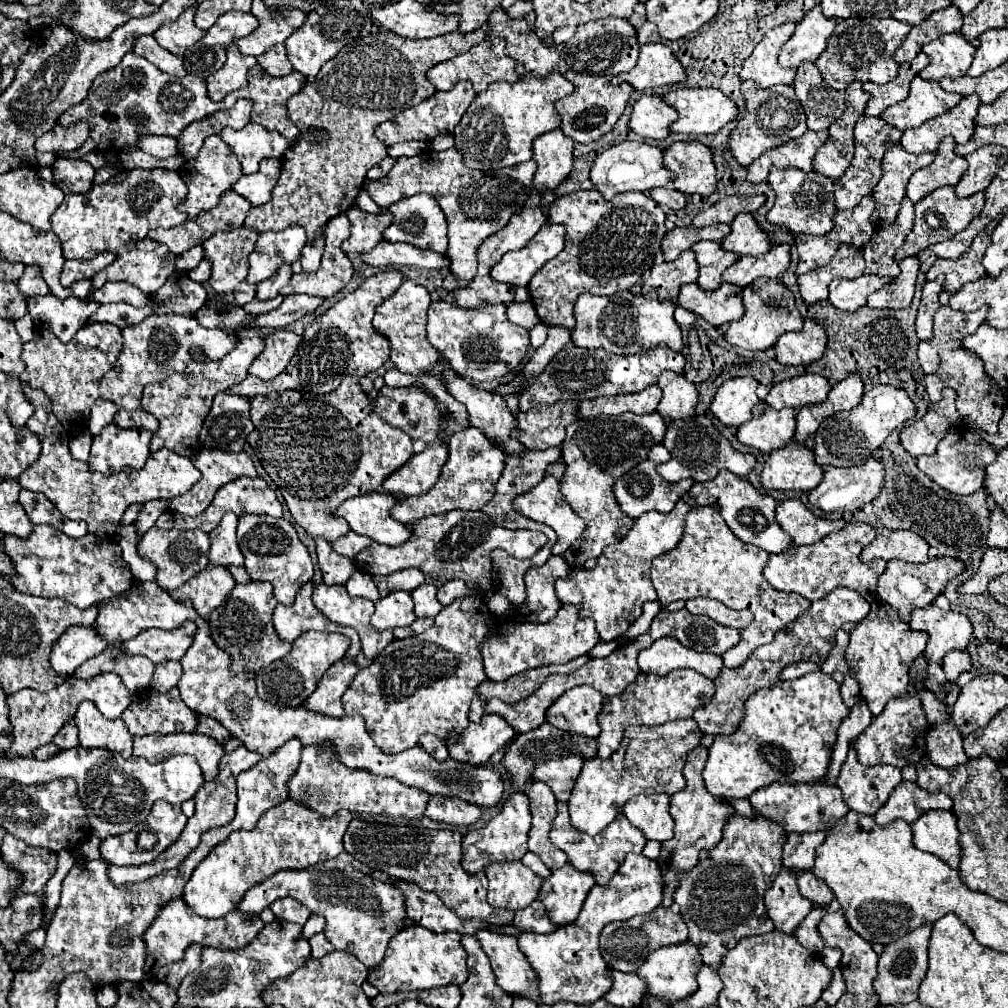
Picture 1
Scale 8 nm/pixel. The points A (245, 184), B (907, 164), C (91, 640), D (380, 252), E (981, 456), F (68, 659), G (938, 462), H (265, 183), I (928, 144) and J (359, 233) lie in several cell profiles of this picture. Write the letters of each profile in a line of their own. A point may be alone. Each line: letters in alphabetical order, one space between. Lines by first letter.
A H
B
C F
D
E G
I
J

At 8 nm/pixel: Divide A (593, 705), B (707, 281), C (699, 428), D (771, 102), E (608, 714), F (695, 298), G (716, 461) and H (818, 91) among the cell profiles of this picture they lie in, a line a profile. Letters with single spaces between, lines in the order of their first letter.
A
B
C G
D
E
F
H

